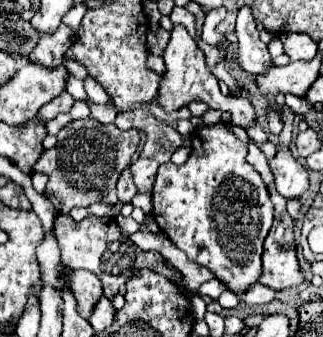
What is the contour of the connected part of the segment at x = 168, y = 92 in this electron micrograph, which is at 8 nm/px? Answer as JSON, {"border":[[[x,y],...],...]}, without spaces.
{"border":[[[174,26],[172,30],[172,38],[164,50],[164,64],[166,64],[166,72],[162,74],[160,80],[160,88],[158,88],[158,96],[156,102],[164,112],[174,112],[180,110],[182,106],[188,106],[190,102],[206,102],[210,108],[220,110],[220,112],[230,112],[234,118],[234,124],[246,128],[250,124],[256,122],[254,116],[254,108],[250,106],[250,102],[246,98],[226,98],[220,92],[218,80],[216,76],[210,72],[210,68],[206,66],[204,54],[202,50],[198,50],[194,38],[184,30],[184,26]]]}

